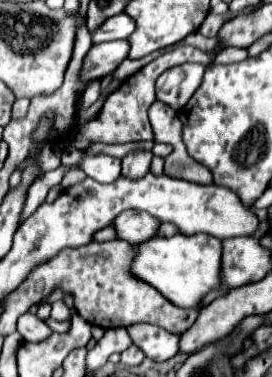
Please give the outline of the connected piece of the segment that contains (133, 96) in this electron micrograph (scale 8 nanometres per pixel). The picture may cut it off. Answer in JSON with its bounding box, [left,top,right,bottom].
[71,46,217,150]

